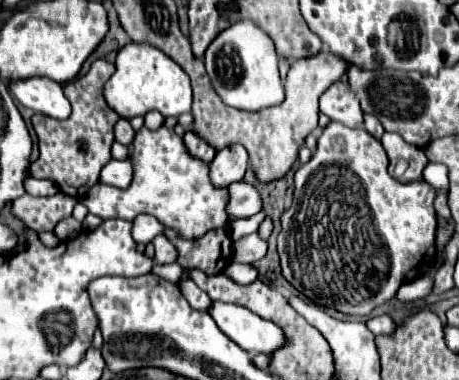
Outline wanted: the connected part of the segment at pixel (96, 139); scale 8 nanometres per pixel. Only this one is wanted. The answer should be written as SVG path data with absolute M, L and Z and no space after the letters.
M104 59L94 61L90 71L82 77L76 77L64 85L64 95L72 101L72 115L66 121L52 119L48 115L34 115L32 127L38 135L40 157L30 166L30 174L38 179L50 179L58 185L60 191L84 191L74 193L74 197L84 197L92 185L98 183L102 167L112 159L110 147L114 143L114 125L120 121L120 115L106 103L102 89L104 83L112 77L114 63Z

